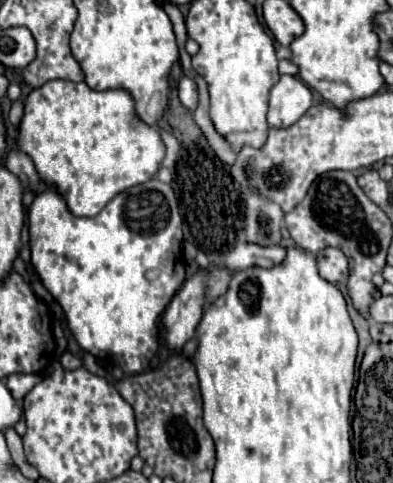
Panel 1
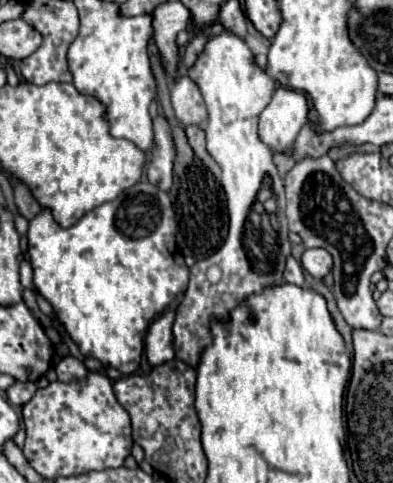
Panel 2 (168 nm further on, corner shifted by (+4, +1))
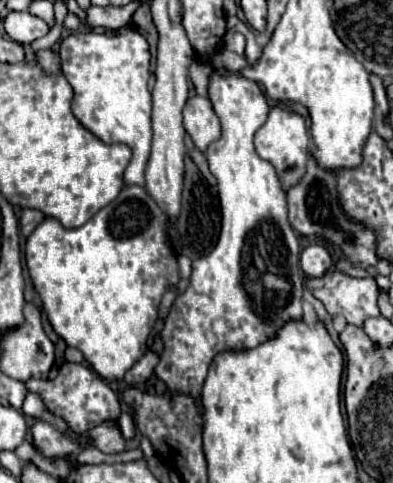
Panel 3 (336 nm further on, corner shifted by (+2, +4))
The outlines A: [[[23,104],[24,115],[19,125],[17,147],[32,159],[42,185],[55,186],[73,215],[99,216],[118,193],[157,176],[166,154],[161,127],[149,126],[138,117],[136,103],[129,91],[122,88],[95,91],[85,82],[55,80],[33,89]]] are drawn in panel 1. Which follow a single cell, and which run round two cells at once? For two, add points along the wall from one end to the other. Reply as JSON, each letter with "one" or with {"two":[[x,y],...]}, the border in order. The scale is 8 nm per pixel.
{"A":"one"}

